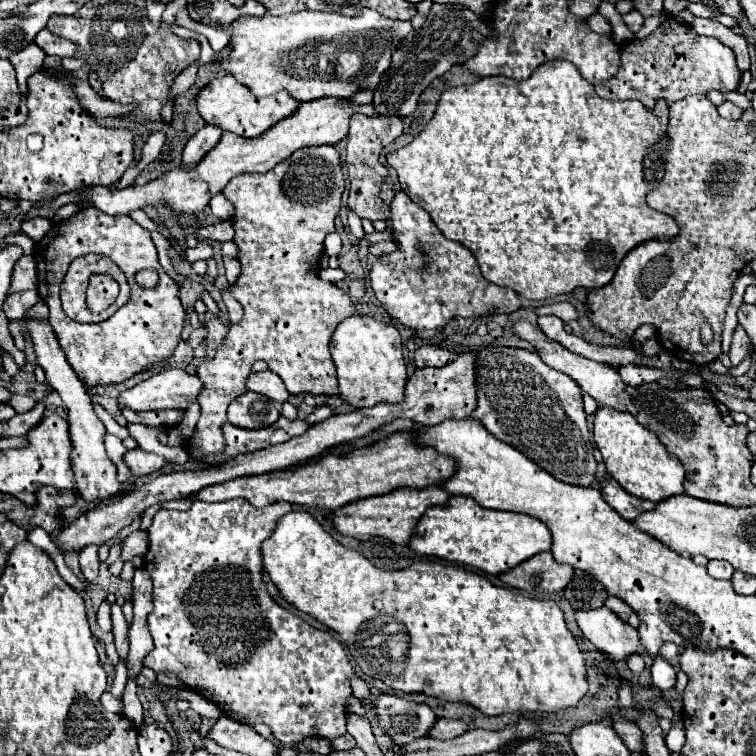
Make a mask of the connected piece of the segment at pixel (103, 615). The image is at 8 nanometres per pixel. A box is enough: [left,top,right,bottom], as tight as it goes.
[98,601,112,631]

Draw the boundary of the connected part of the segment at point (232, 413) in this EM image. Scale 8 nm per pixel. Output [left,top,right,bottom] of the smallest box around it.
[228,393,280,429]

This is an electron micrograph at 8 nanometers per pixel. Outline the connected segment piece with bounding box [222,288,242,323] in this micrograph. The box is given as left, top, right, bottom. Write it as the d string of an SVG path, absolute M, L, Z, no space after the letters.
M229 288L223 290L222 299L224 299L230 322L238 323L238 321L242 319L242 305L240 305L232 295L230 295Z

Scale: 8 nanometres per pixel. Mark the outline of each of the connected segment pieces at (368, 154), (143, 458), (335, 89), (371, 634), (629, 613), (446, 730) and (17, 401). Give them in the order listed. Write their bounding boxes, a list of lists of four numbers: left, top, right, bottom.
[[346,115,404,221],[124,447,166,479],[218,9,412,101],[262,511,588,717],[606,595,638,627],[428,719,466,739],[10,395,36,413]]

